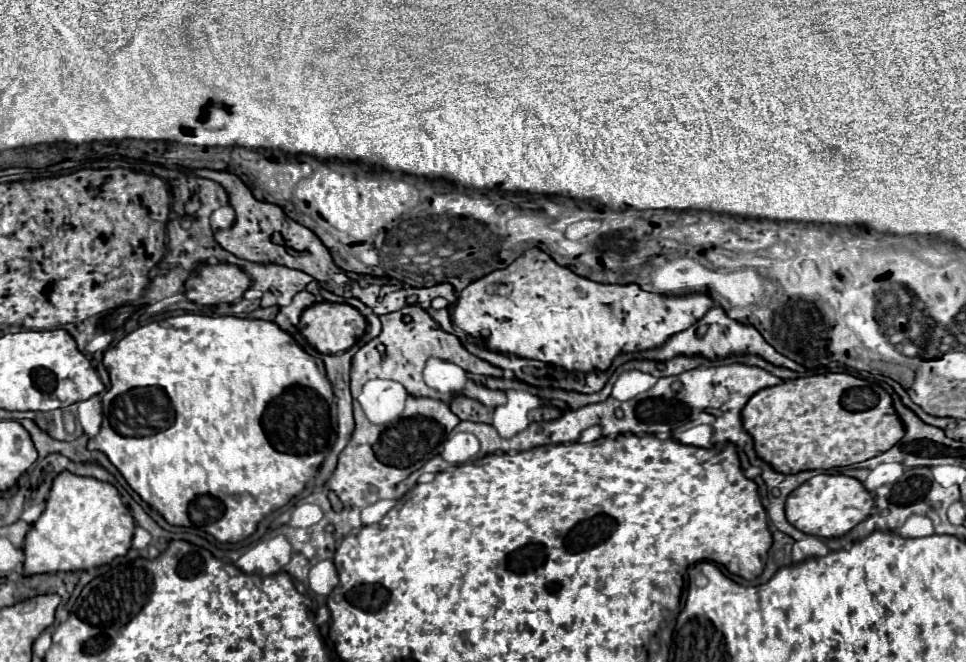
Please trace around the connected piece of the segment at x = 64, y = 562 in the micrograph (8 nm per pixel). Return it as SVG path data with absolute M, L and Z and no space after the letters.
M60 473L52 483L44 513L26 533L24 575L32 577L58 571L82 571L106 565L128 553L132 535L134 519L114 485L92 477Z

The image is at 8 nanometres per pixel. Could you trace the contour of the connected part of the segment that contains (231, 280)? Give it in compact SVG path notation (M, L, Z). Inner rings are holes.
M200 265L188 277L184 295L198 305L234 303L250 285L250 277L236 265Z

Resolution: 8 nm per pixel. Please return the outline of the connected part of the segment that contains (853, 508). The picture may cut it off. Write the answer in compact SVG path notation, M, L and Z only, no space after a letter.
M820 473L800 485L796 491L792 491L786 499L786 519L790 525L800 529L806 535L832 539L846 535L852 527L856 527L860 521L870 517L874 509L872 493L864 489L864 485L846 475L826 475Z

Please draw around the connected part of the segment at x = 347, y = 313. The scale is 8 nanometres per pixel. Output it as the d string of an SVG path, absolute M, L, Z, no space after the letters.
M322 301L322 303L314 303L312 307L308 307L302 313L298 329L306 337L306 341L312 347L316 347L320 353L334 355L334 353L350 349L364 335L366 319L362 317L362 313L358 309L354 309L348 303L328 303L328 301Z

